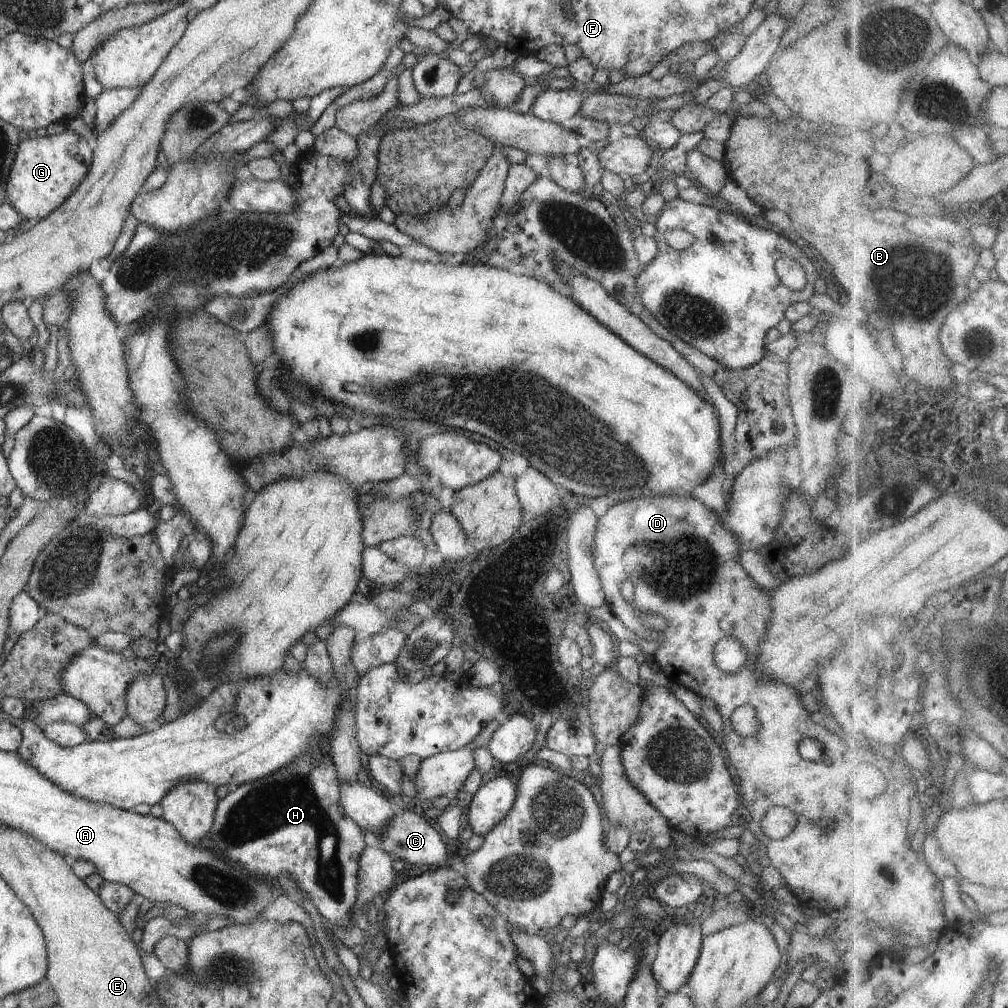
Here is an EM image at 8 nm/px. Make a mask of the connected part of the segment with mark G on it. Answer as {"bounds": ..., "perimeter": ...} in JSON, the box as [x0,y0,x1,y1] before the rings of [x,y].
{"bounds":[6,129,93,220],"perimeter":[[[66,129],[55,135],[21,140],[9,172],[6,202],[26,220],[45,219],[78,188],[93,160],[93,142]]]}

